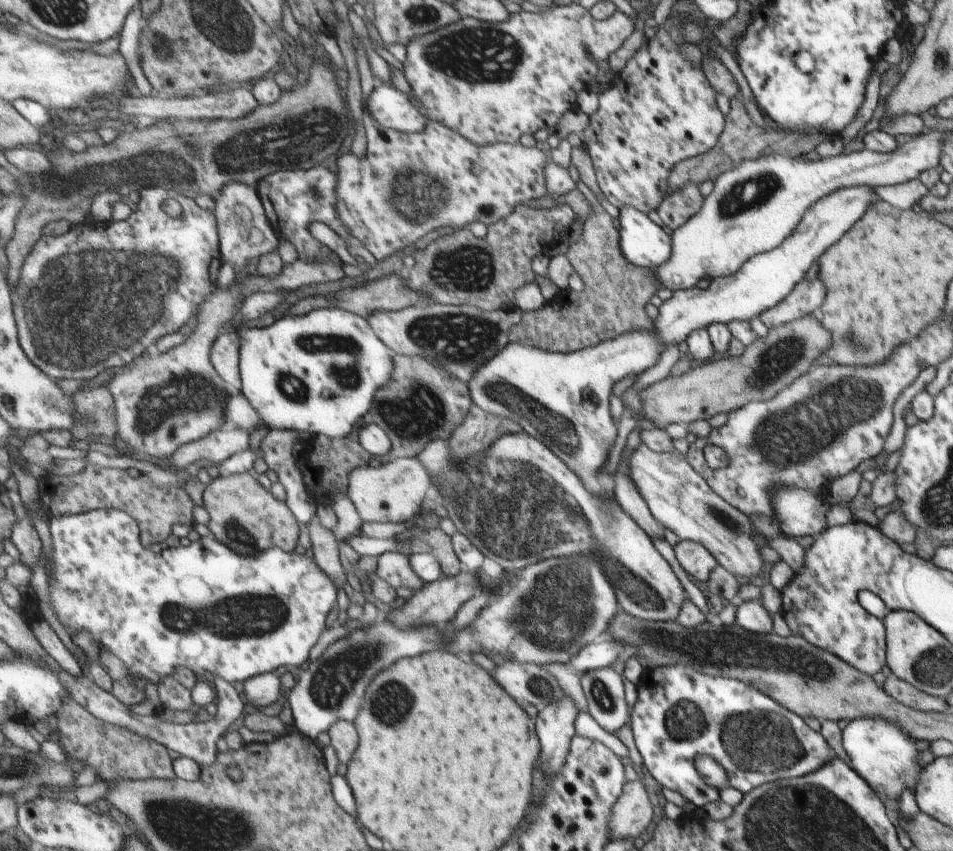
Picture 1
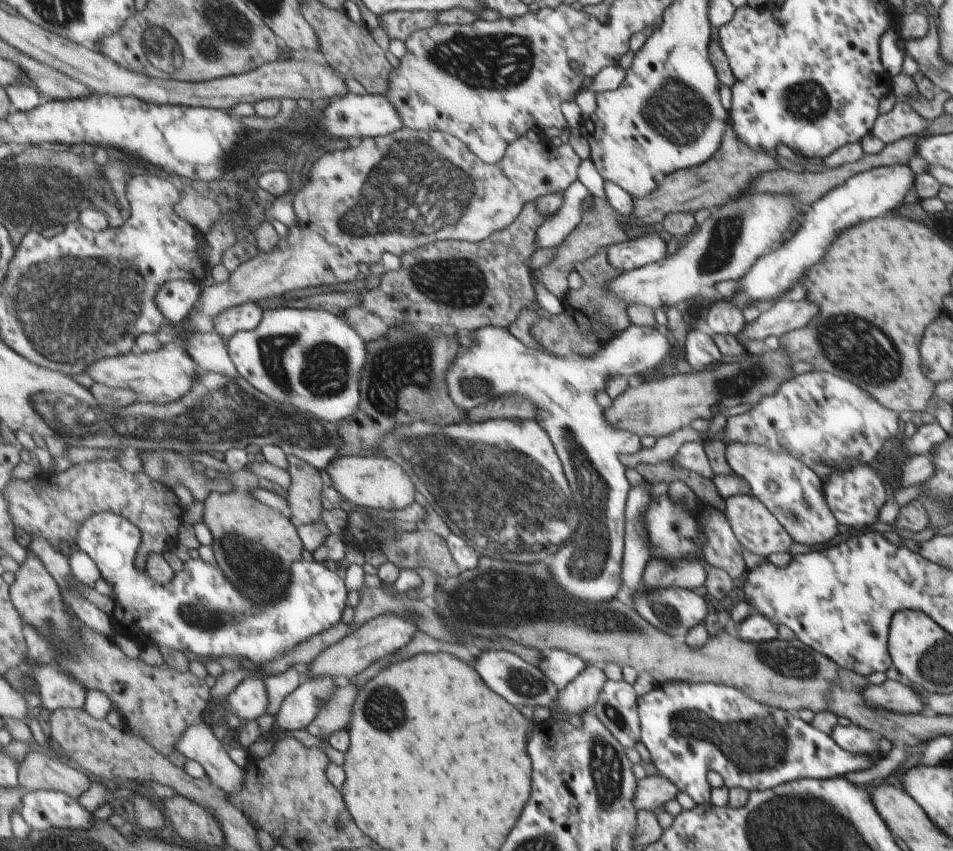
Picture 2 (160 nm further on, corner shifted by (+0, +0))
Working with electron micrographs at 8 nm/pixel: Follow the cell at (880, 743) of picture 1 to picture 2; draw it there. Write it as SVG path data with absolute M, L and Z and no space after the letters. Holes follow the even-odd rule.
M666 680L658 683L652 692L640 696L636 704L640 722L639 742L646 746L652 765L660 776L668 778L678 791L688 794L696 805L710 803L713 789L708 782L710 771L718 773L729 790L738 787L748 792L762 791L806 778L825 780L868 770L890 754L895 745L886 738L874 739L867 729L853 723L850 726L837 724L833 735L828 736L808 720L792 716L785 707L775 708L773 702L758 701L748 692L725 683Z

